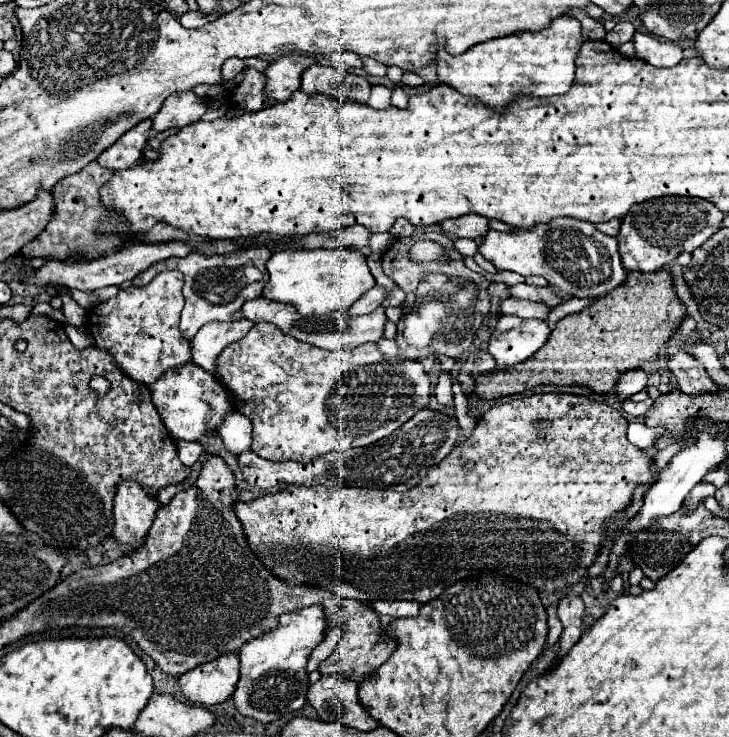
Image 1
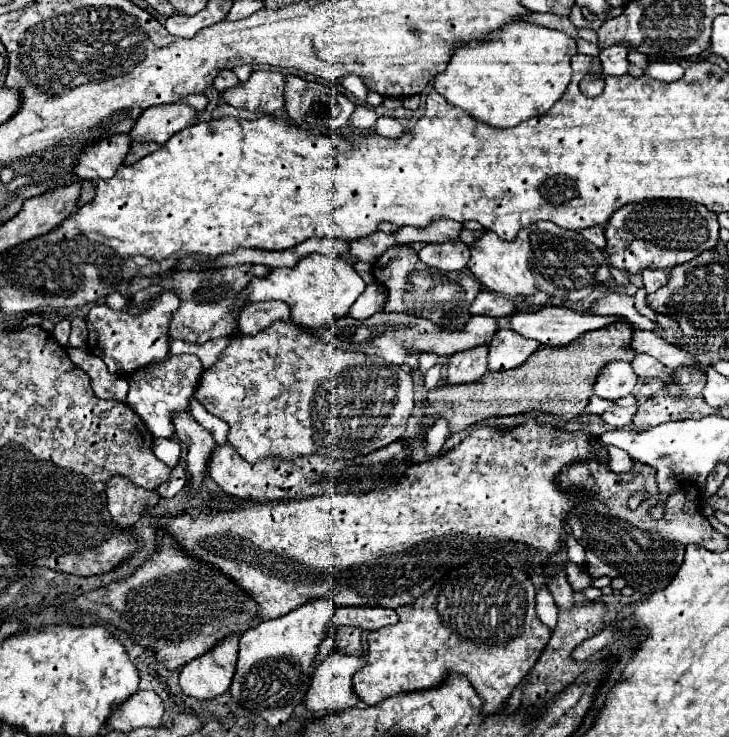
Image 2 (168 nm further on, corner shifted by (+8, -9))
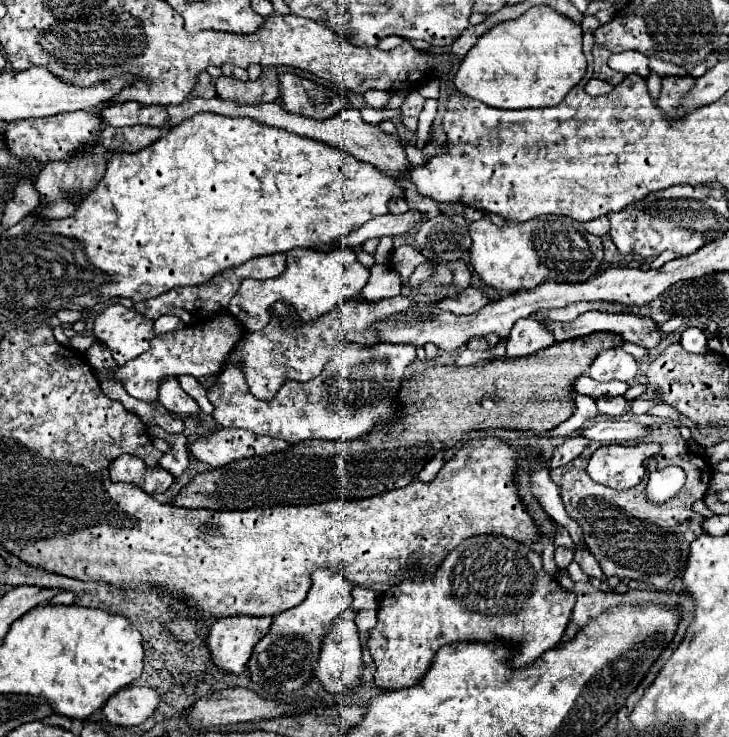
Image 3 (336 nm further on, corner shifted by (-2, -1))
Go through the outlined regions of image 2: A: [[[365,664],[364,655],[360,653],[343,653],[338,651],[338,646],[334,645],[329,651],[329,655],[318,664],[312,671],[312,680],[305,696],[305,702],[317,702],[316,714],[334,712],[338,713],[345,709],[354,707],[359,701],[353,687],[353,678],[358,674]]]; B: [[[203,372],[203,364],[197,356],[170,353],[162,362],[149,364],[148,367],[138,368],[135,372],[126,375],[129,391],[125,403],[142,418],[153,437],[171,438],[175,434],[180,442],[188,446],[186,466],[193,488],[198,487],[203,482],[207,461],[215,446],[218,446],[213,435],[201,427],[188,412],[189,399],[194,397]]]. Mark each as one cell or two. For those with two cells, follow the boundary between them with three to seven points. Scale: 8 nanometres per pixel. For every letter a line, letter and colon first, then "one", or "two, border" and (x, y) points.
A: one
B: two, border (187, 411), (177, 411), (172, 416), (171, 421), (174, 433)

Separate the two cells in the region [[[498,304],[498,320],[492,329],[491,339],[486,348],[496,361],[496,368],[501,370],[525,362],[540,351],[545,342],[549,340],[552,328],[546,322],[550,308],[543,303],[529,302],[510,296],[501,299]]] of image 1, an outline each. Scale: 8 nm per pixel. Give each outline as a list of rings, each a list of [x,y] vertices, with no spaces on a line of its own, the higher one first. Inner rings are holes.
[[[512,296],[501,299],[498,304],[498,315],[515,315],[523,319],[537,318],[546,320],[550,311],[550,308],[547,308],[543,303],[529,302]]]
[[[505,314],[497,317],[486,348],[498,370],[525,362],[549,340],[552,328],[544,319],[523,319]]]

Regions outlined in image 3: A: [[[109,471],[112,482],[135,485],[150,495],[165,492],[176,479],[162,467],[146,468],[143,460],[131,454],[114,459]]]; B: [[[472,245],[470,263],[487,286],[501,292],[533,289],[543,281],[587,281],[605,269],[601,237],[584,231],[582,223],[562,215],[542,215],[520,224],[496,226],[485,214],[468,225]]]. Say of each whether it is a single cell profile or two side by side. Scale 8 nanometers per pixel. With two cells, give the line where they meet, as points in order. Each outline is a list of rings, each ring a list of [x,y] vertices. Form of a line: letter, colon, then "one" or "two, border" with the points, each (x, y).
A: one
B: one

